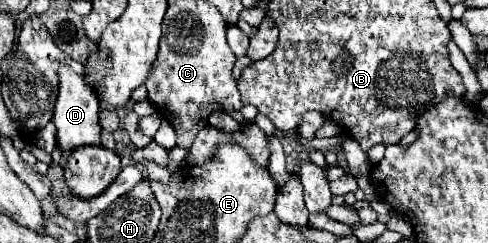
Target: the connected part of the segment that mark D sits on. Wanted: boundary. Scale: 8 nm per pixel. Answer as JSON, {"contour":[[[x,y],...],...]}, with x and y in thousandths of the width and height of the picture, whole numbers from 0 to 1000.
{"contour":[[[141,280],[121,288],[121,395],[113,428],[109,510],[117,527],[117,609],[125,634],[141,634],[162,601],[203,601],[207,593],[207,527],[199,502],[203,412],[191,370],[170,337],[170,321]]]}

